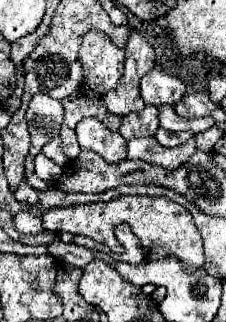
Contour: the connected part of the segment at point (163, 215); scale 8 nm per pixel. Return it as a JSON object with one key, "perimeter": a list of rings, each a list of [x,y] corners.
{"perimeter":[[[125,195],[117,197],[107,203],[89,203],[89,205],[77,205],[77,207],[57,207],[47,209],[43,213],[43,229],[51,229],[55,233],[69,231],[69,233],[81,233],[89,239],[95,239],[103,245],[107,245],[113,253],[123,253],[123,245],[115,237],[117,225],[129,225],[135,237],[141,243],[141,249],[145,253],[145,259],[153,261],[159,257],[175,255],[183,261],[187,269],[203,267],[203,241],[199,237],[199,231],[193,223],[191,213],[177,205],[175,201],[167,197],[145,197],[145,195]]]}

